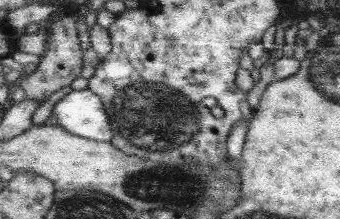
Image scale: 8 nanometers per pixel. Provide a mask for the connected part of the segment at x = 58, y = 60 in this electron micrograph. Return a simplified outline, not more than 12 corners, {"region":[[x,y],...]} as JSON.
{"region":[[73,17],[56,18],[37,70],[19,82],[42,105],[83,76]]}

